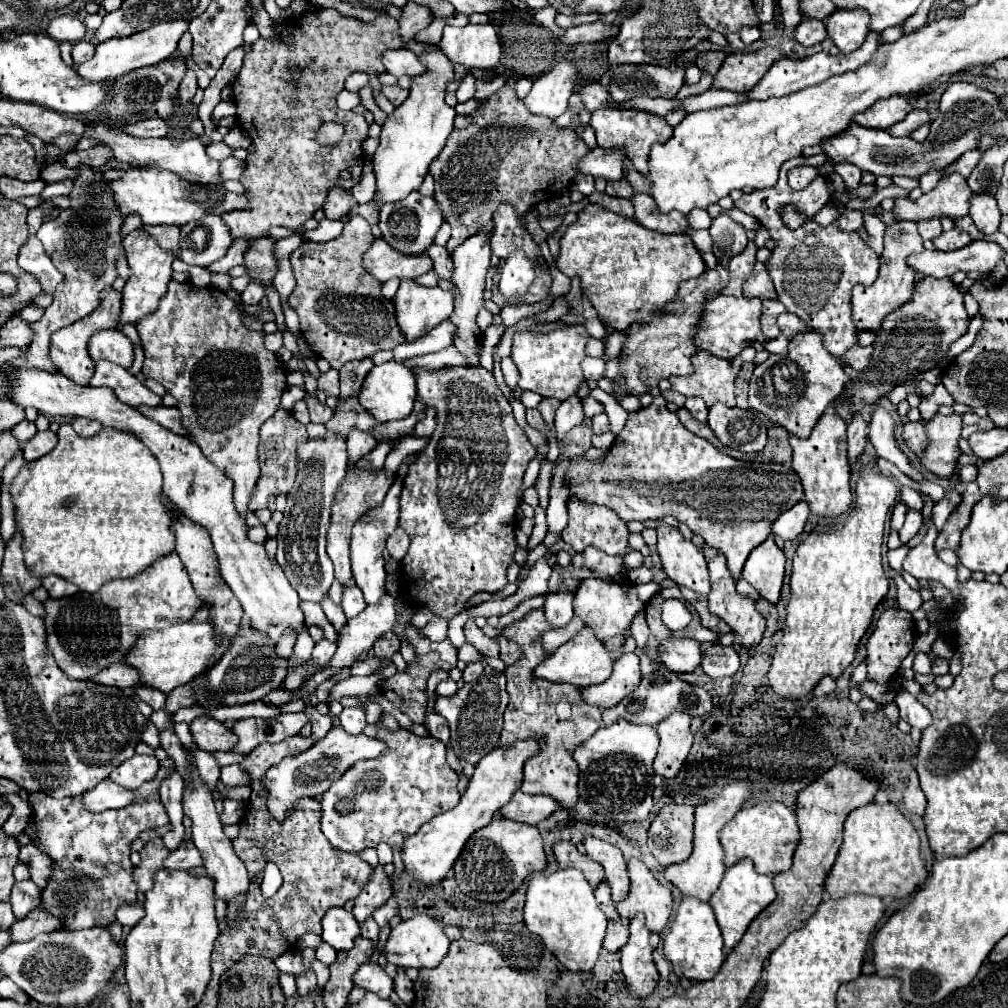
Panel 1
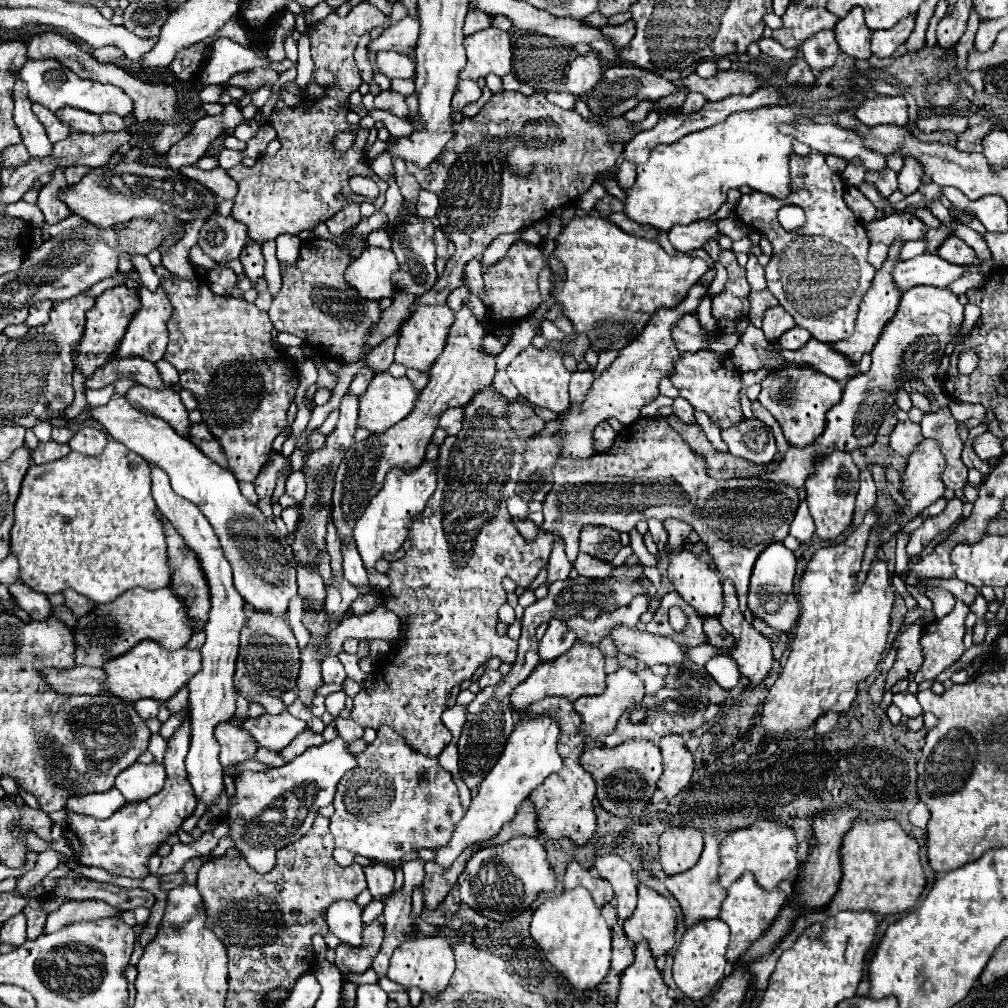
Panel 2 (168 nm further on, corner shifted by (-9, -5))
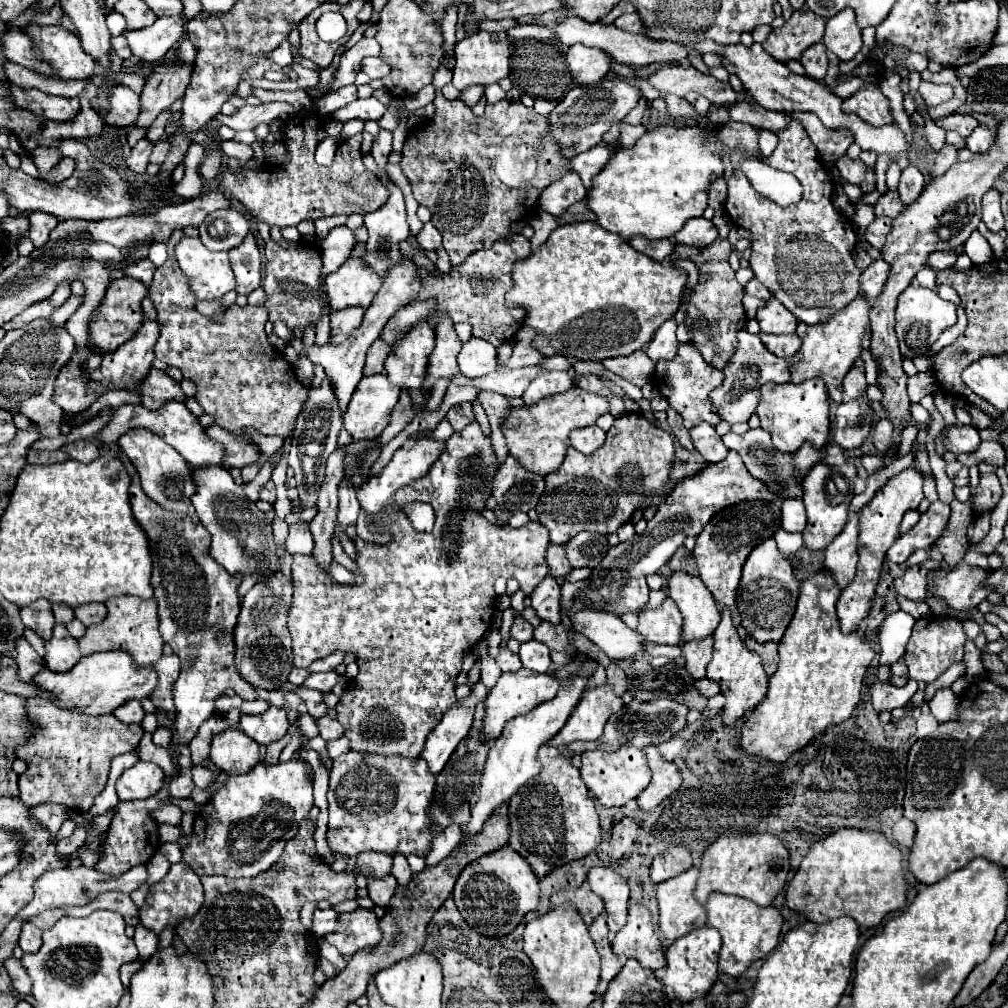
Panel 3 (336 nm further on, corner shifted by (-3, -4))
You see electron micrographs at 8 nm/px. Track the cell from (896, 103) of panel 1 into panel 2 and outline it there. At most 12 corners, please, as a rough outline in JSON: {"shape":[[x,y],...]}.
{"shape":[[876,95],[854,113],[864,125],[906,125],[904,97]]}

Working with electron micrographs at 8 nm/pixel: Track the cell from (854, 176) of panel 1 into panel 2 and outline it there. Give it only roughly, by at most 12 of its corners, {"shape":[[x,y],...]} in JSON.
{"shape":[[848,163],[842,173],[846,185],[864,183],[866,171],[858,163]]}

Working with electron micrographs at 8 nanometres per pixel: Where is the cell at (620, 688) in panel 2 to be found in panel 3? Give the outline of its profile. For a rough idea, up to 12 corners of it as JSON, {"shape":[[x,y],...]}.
{"shape":[[610,684],[588,688],[548,744],[598,740],[622,706]]}

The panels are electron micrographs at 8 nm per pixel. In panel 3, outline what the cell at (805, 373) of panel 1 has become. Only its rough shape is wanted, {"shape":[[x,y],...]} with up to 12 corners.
{"shape":[[820,378],[764,384],[756,408],[776,450],[822,448],[830,404]]}

